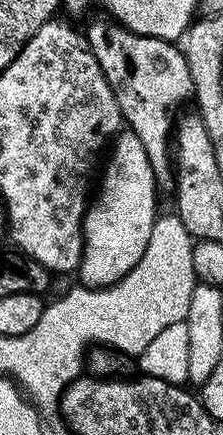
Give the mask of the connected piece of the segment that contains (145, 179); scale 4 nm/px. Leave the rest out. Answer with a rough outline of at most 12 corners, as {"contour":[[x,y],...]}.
{"contour":[[140,137],[113,140],[76,275],[119,283],[144,257],[156,184]]}

